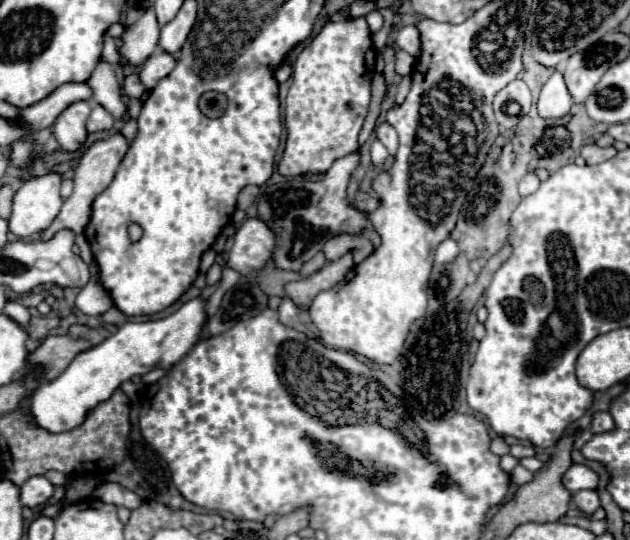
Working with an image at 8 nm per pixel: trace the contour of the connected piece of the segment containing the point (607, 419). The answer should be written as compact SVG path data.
M595 412L591 418L591 432L599 434L599 432L607 432L613 430L613 418L609 412Z

